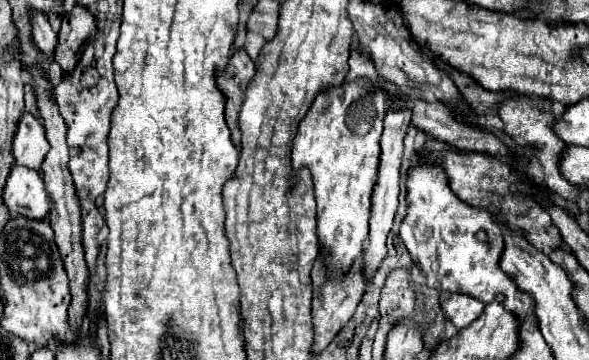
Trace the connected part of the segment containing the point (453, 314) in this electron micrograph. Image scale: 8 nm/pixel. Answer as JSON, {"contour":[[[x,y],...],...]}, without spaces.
{"contour":[[[440,293],[440,305],[446,313],[446,317],[458,327],[468,327],[474,319],[480,317],[484,311],[484,303],[472,297],[466,297],[466,293]]]}

